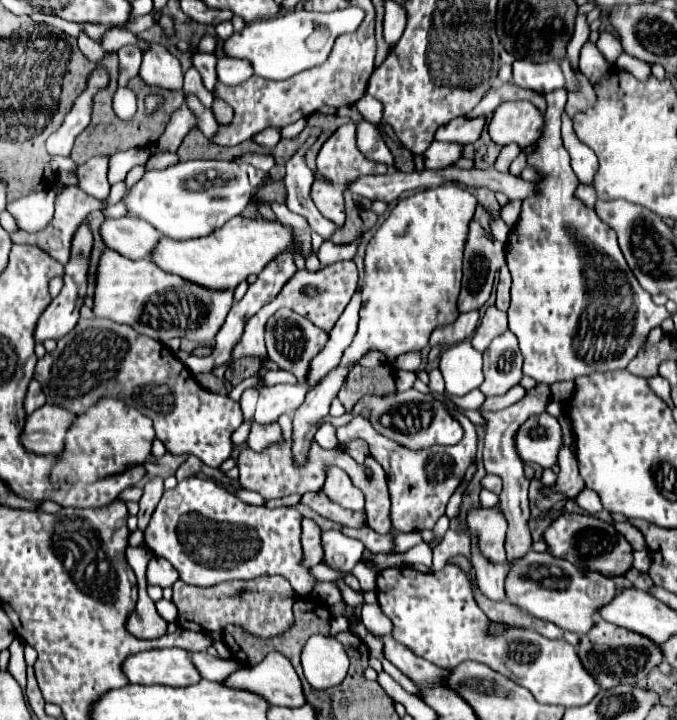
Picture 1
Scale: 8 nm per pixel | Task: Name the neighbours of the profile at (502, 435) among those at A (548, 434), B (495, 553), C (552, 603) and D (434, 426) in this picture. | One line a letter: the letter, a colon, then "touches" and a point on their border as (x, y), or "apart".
A: touches (516, 433)
B: touches (506, 531)
C: touches (519, 557)
D: apart

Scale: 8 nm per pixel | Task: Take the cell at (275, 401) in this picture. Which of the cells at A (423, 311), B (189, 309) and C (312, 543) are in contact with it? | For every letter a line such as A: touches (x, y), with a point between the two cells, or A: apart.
A: touches (302, 401)
B: apart
C: apart

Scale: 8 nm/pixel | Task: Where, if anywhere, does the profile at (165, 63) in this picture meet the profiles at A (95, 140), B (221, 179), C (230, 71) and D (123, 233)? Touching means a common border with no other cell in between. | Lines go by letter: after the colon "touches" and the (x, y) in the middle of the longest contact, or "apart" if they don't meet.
A: touches (145, 82)
B: apart
C: apart
D: apart

